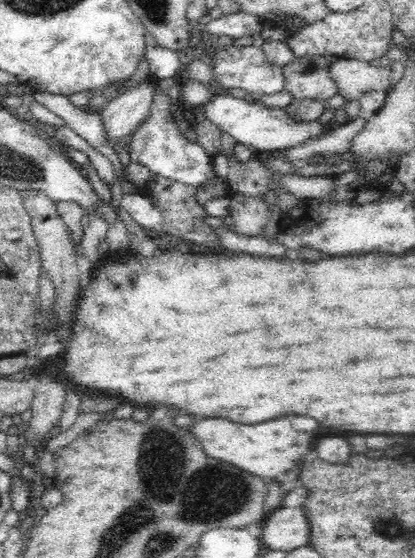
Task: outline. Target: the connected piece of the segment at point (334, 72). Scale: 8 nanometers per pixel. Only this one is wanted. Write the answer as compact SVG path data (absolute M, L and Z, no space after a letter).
M338 57L328 65L330 77L334 80L337 93L345 102L358 101L368 91L386 91L392 87L391 68L379 67L372 62Z

